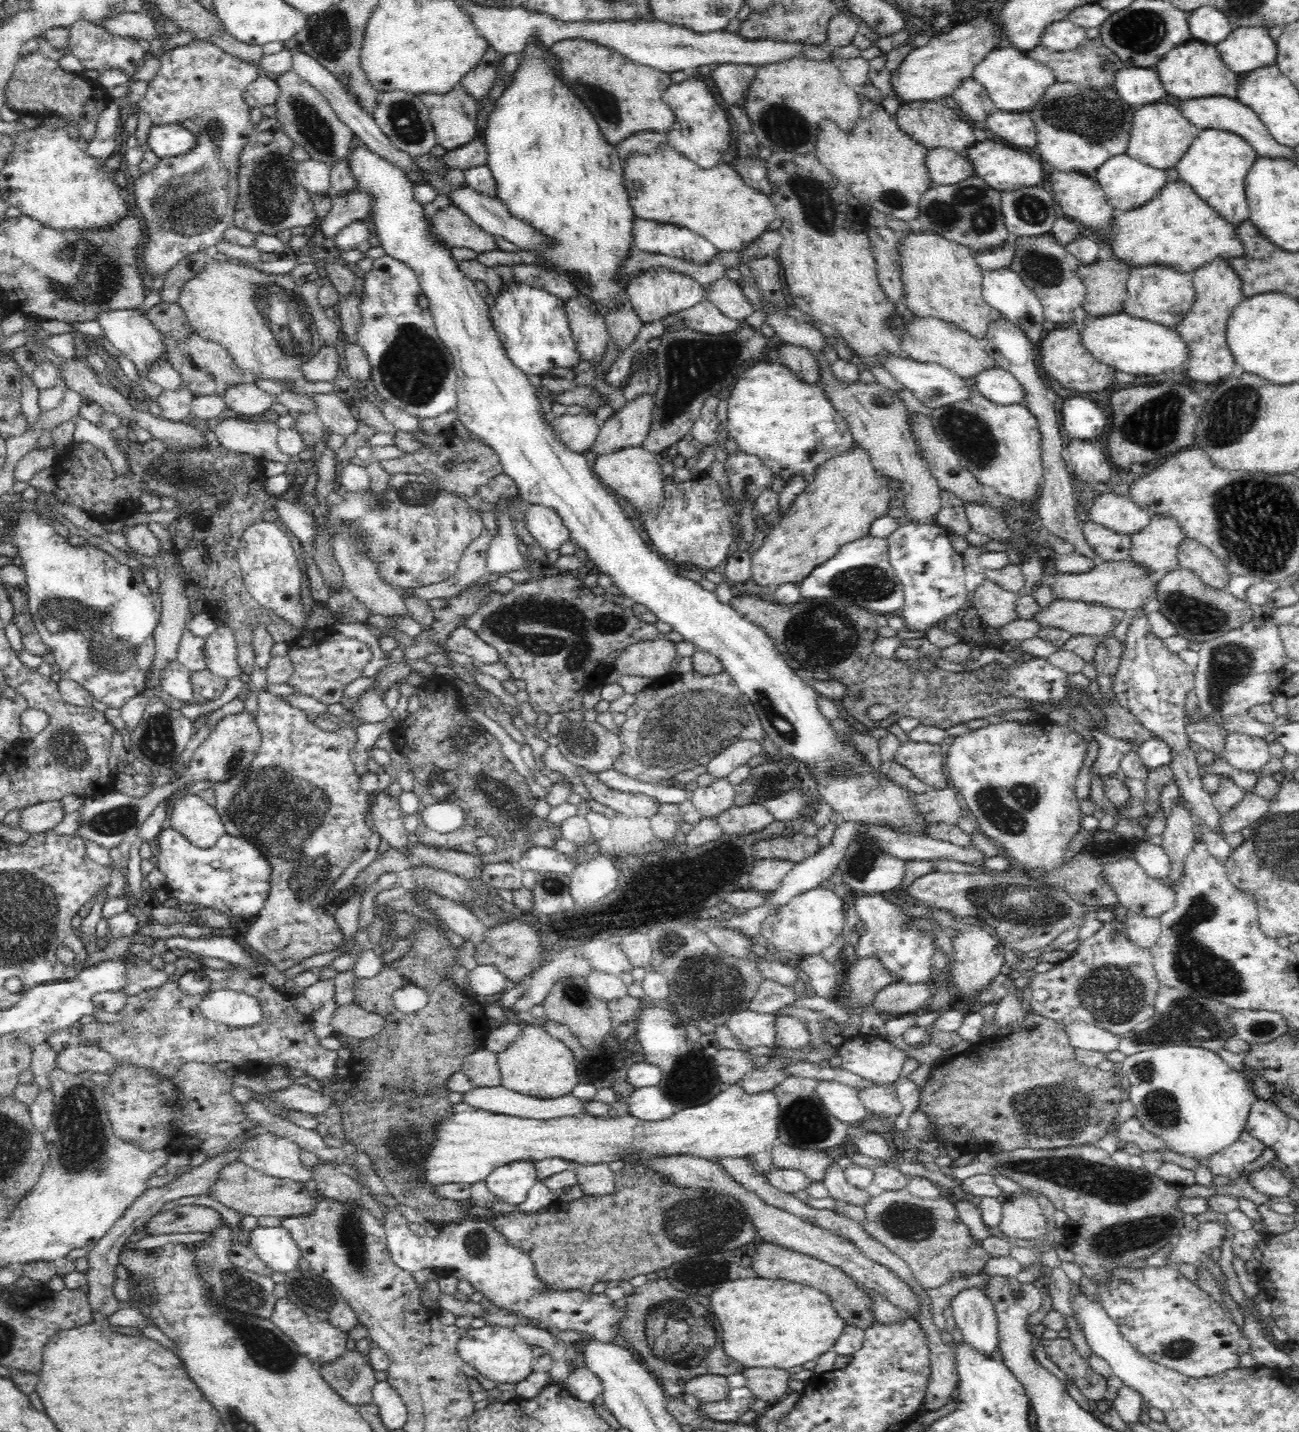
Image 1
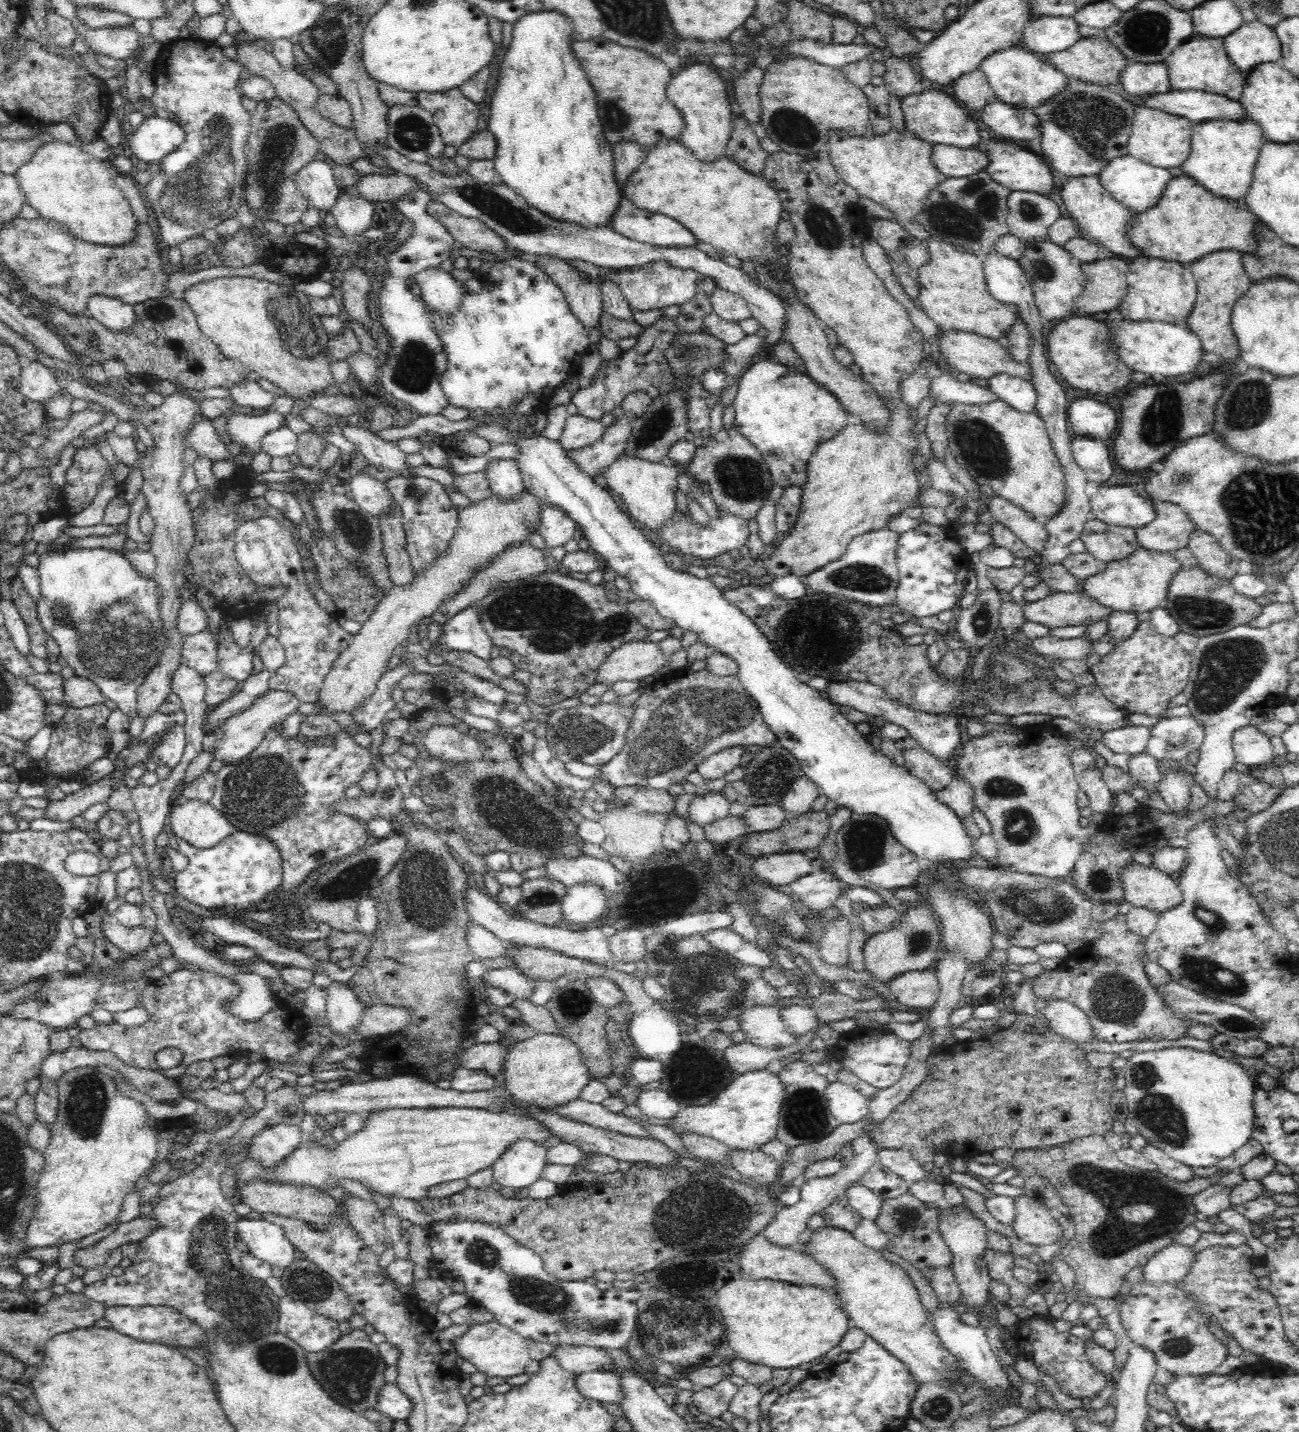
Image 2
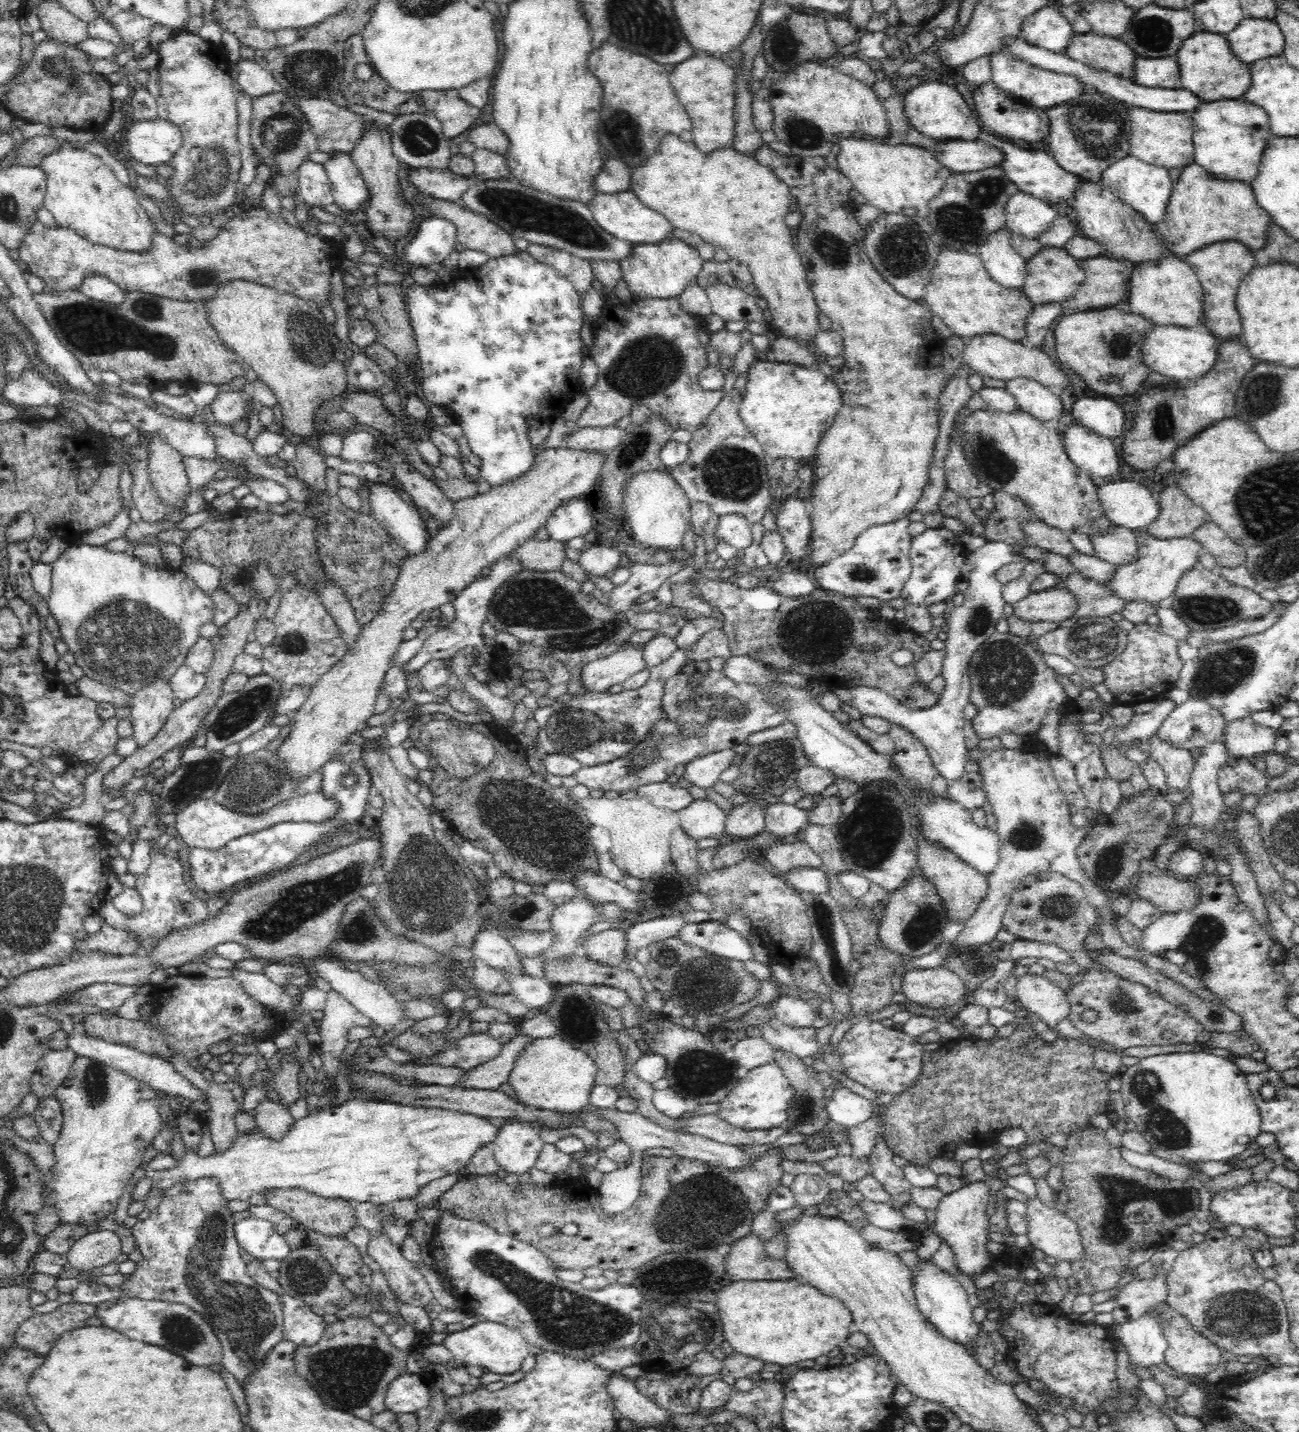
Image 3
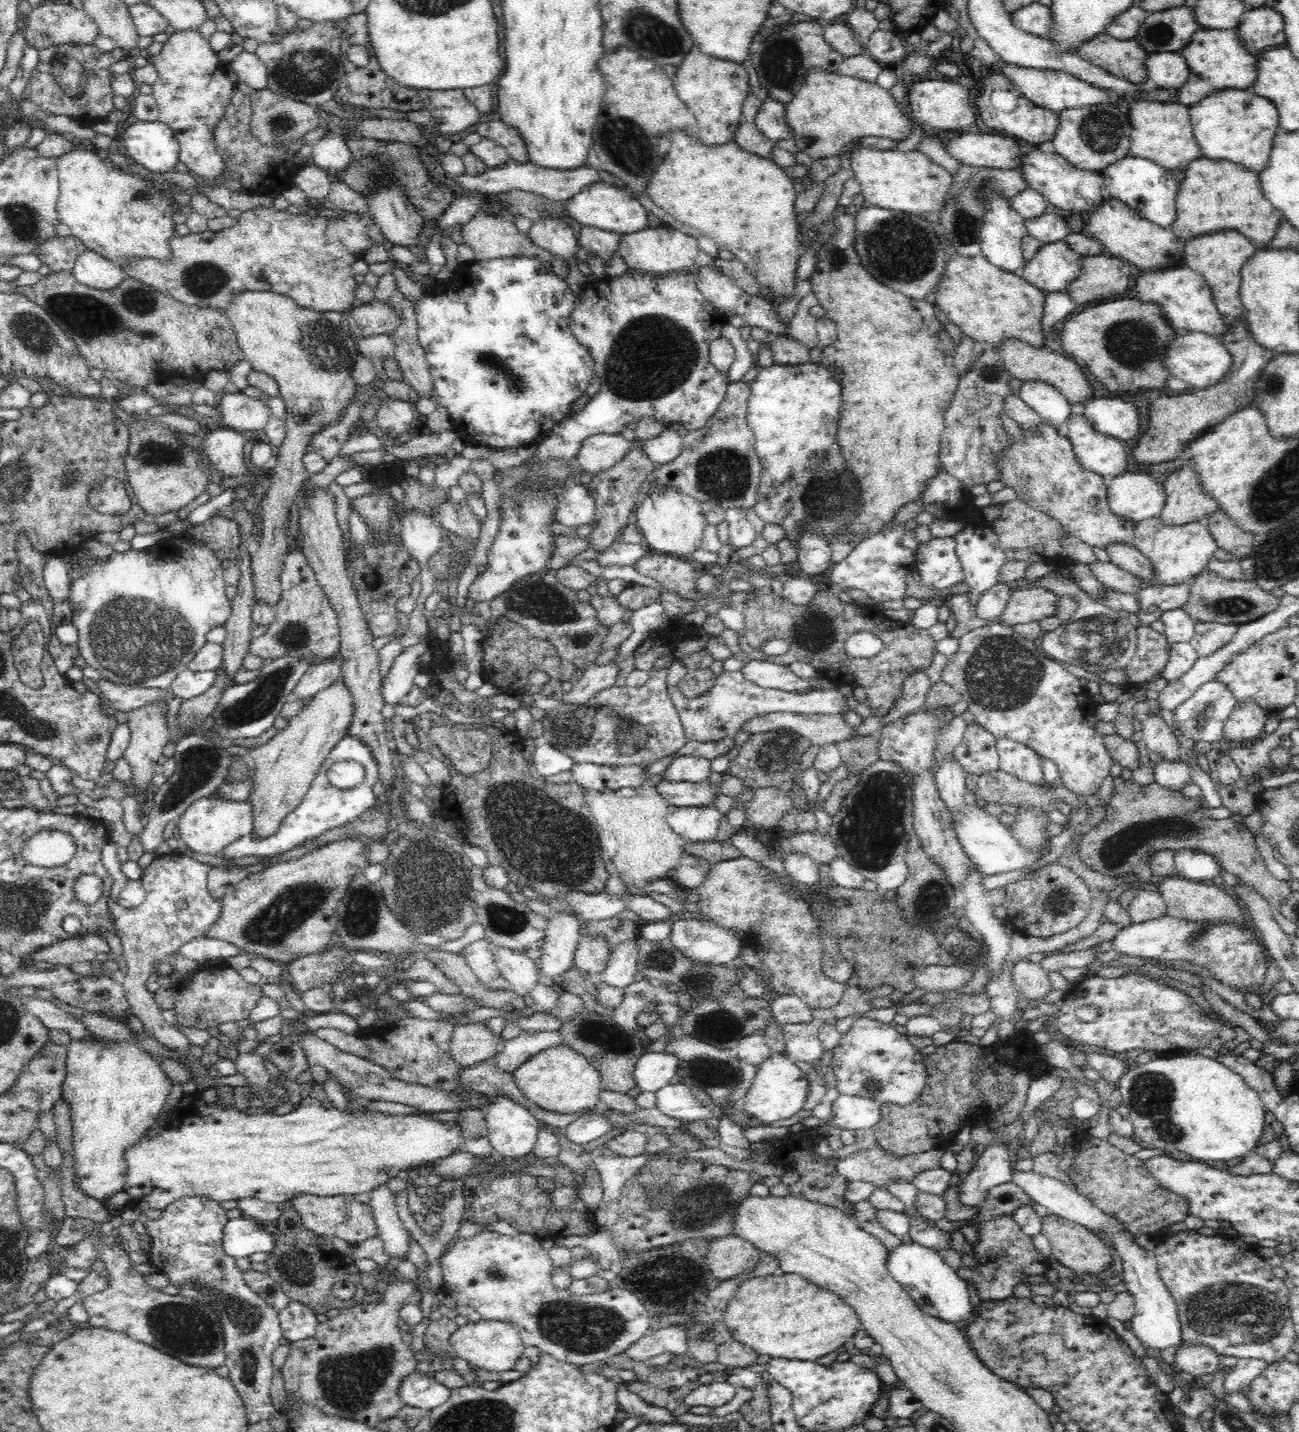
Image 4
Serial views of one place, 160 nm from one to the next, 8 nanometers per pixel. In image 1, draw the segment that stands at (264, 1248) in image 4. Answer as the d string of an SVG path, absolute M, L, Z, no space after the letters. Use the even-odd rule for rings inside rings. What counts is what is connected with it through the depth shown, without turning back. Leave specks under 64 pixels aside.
M258 1226L249 1233L249 1247L266 1264L269 1264L274 1272L284 1272L286 1274L299 1266L298 1260L301 1258L299 1246L294 1242L286 1228Z

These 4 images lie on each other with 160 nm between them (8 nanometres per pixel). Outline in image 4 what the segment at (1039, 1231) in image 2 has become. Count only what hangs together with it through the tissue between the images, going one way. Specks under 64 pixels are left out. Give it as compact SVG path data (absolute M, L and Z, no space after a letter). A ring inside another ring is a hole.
M1047 1215L1041 1219L1041 1234L1050 1240L1056 1260L1074 1270L1077 1275L1084 1274L1084 1272L1089 1274L1104 1272L1104 1266L1109 1263L1107 1246L1097 1239L1097 1234L1078 1223L1069 1222L1060 1216Z

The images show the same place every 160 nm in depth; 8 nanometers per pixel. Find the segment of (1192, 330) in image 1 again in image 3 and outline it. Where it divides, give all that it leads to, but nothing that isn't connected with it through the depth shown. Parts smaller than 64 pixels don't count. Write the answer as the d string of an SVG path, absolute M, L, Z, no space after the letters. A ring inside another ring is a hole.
M1238 241L1215 242L1206 249L1196 250L1194 254L1182 258L1199 278L1204 289L1201 316L1204 326L1201 328L1216 336L1222 337L1221 343L1238 341L1242 336L1241 318L1236 308L1237 290L1243 278L1254 268L1253 251Z

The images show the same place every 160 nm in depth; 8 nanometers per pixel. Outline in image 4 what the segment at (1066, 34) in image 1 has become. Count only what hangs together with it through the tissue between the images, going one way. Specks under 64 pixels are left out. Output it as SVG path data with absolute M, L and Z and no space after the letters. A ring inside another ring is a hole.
M1036 1L1026 8L1011 14L1012 22L1024 32L1049 40L1051 37L1051 12L1050 9Z

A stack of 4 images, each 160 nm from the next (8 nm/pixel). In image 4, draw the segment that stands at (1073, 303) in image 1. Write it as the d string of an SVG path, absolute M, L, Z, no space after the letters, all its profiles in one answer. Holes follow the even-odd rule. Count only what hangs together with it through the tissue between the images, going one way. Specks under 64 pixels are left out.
M1065 240L1042 244L1038 253L1023 267L1022 276L1041 292L1064 292L1079 277L1081 260Z

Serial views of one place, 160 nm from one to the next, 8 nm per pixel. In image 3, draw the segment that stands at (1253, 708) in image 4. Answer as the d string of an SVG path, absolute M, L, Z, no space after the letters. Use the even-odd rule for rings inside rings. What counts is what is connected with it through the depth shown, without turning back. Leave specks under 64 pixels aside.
M1251 716L1232 722L1224 731L1229 753L1246 761L1275 753L1277 736L1277 732L1257 724Z

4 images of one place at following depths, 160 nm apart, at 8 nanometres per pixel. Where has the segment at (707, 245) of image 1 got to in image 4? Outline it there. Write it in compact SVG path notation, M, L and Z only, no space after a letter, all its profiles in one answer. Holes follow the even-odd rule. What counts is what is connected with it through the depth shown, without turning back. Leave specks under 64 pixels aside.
M604 181L595 182L586 190L578 192L574 198L567 201L566 211L568 215L585 226L594 226L601 230L616 232L621 237L636 234L640 230L650 229L647 219L647 211L640 202L630 196L628 190L622 190L618 186L612 186Z

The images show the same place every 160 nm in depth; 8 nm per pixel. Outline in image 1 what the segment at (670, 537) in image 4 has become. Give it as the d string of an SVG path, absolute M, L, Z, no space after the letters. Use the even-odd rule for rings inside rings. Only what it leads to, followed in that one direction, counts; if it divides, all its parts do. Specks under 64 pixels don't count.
M642 446L625 447L624 450L608 451L591 459L593 473L608 490L624 496L632 506L641 510L644 506L653 506L660 495L662 486L662 468L658 463L658 456L651 451L644 450Z

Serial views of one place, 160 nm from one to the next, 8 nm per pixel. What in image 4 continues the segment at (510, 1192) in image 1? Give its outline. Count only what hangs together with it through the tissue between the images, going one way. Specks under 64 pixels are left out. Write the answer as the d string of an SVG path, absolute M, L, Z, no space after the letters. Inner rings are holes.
M492 1095L486 1108L485 1119L489 1141L500 1158L511 1162L528 1158L538 1138L540 1121L526 1107L512 1101L508 1095Z

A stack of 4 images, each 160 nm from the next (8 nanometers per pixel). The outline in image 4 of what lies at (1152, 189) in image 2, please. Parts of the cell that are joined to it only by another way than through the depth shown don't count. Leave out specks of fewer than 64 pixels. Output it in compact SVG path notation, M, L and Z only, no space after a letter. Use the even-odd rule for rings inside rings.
M1130 154L1101 170L1104 177L1105 195L1109 199L1124 202L1141 217L1157 226L1169 229L1177 218L1177 191L1179 183L1171 170L1155 162Z

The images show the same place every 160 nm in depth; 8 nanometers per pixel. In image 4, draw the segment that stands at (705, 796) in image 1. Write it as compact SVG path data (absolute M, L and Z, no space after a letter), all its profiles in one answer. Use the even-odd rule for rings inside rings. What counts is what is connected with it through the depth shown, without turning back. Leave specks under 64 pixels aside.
M668 805L666 823L672 833L685 842L716 841L720 819L724 814L711 806L678 807Z

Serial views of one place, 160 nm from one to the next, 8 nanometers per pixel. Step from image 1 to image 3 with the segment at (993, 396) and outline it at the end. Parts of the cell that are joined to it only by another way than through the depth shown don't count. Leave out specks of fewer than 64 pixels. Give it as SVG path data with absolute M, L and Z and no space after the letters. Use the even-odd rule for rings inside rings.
M1012 378L1006 381L1006 391L1012 394L1018 408L1041 421L1061 418L1064 412L1057 390L1048 388L1029 378Z

